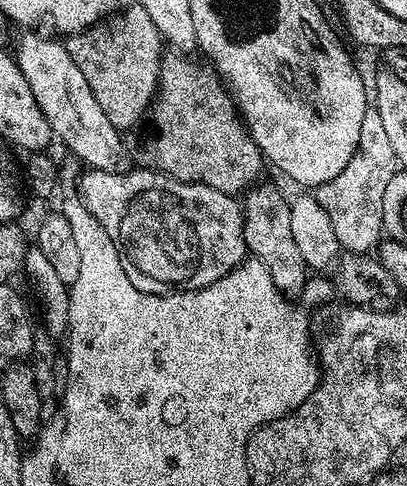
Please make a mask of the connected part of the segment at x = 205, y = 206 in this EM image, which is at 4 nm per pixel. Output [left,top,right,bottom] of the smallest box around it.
[79,167,246,293]

